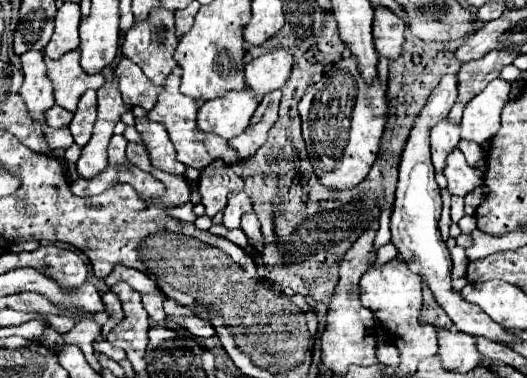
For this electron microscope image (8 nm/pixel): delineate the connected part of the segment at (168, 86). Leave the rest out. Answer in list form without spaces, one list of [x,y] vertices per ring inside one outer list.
[[[170,73],[170,77],[164,81],[164,93],[158,95],[158,101],[156,101],[154,109],[148,113],[148,117],[150,117],[152,121],[160,121],[160,123],[166,127],[166,131],[168,131],[168,135],[170,135],[174,147],[176,147],[178,161],[182,161],[184,165],[194,167],[194,169],[206,167],[214,157],[222,157],[222,159],[224,159],[228,165],[232,165],[232,167],[242,165],[244,159],[238,157],[238,153],[230,147],[230,143],[228,143],[224,137],[220,137],[220,135],[216,135],[216,133],[202,133],[202,131],[198,129],[198,123],[196,123],[196,117],[198,117],[196,99],[182,95],[182,93],[178,91],[178,87],[180,87],[180,75]]]

